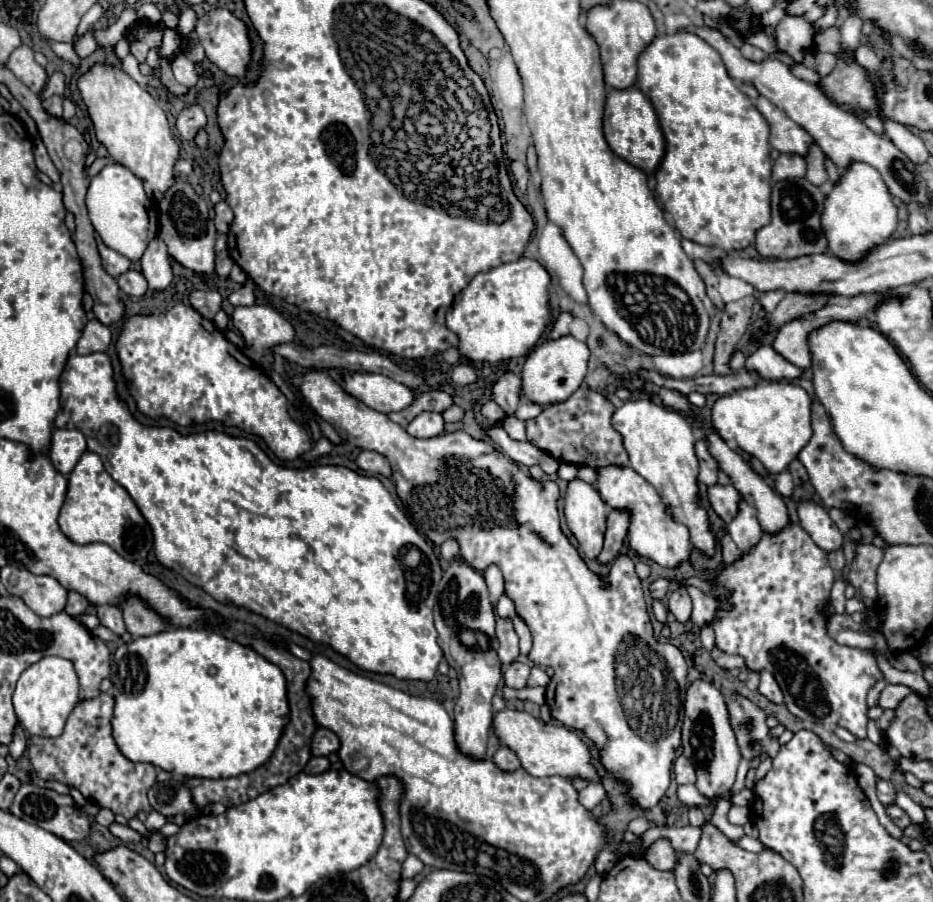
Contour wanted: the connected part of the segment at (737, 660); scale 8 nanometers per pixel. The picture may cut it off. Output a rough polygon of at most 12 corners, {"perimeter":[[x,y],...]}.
{"perimeter":[[711,649],[711,657],[723,669],[741,669],[741,657]]}

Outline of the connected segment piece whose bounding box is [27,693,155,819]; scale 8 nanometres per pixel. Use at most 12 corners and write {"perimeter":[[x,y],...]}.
{"perimeter":[[113,697],[79,701],[55,739],[29,737],[43,781],[127,819],[155,767],[121,755]]}

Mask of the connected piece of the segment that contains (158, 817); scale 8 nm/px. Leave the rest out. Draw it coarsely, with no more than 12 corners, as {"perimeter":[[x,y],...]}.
{"perimeter":[[151,811],[145,827],[149,831],[157,831],[167,823],[167,819]]}

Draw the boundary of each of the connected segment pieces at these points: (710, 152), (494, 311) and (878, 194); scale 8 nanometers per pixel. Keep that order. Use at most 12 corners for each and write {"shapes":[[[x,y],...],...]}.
{"shapes":[[[657,35],[637,87],[665,133],[655,191],[683,239],[769,223],[769,125],[719,53]],[[521,257],[473,277],[447,327],[461,355],[529,355],[551,325],[551,275]],[[851,163],[825,197],[829,251],[887,241],[897,207],[877,169]]]}

